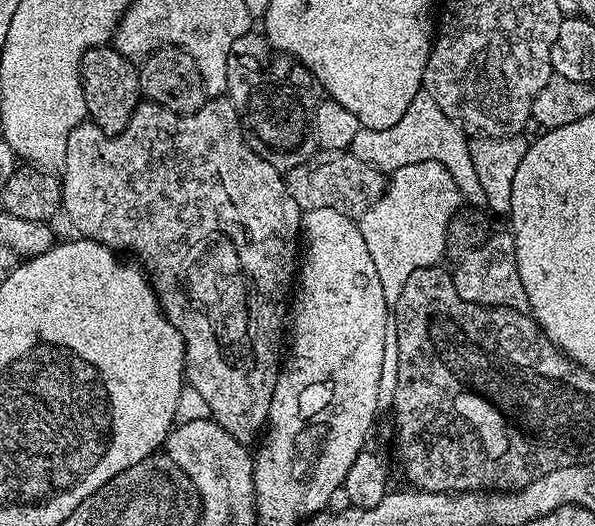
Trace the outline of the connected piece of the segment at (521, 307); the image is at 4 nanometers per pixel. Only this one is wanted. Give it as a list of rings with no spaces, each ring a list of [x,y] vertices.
[[[493,231],[482,247],[474,247],[474,251],[455,262],[452,278],[454,287],[458,287],[458,295],[470,303],[486,305],[490,309],[511,309],[513,313],[528,313],[526,287],[522,287],[522,275],[518,275],[511,232]]]

